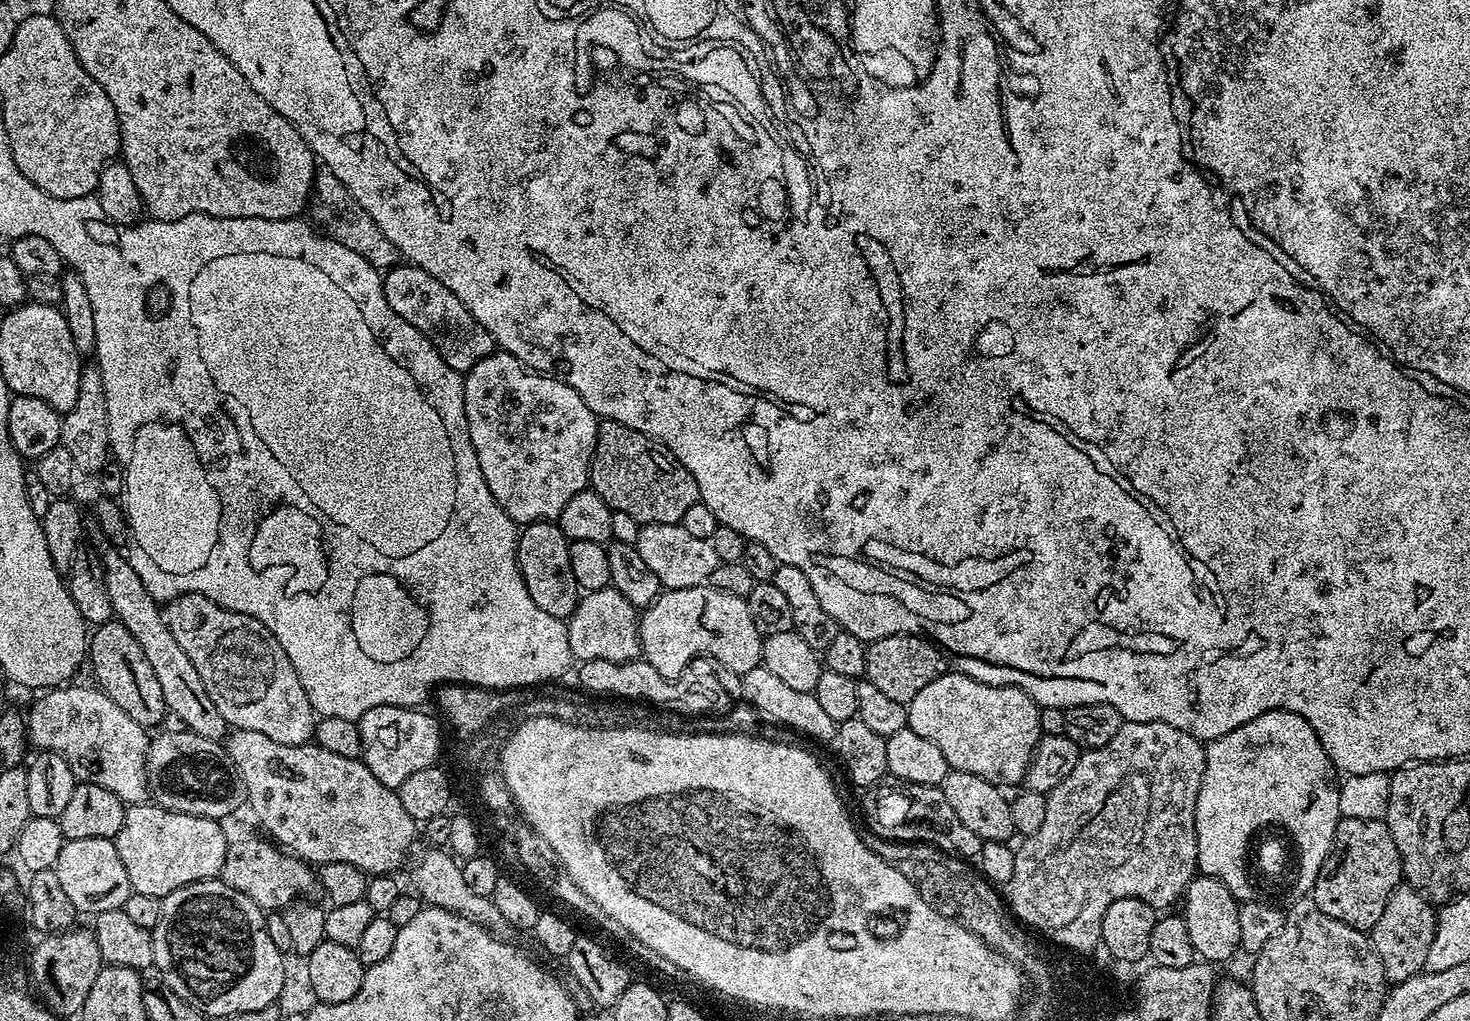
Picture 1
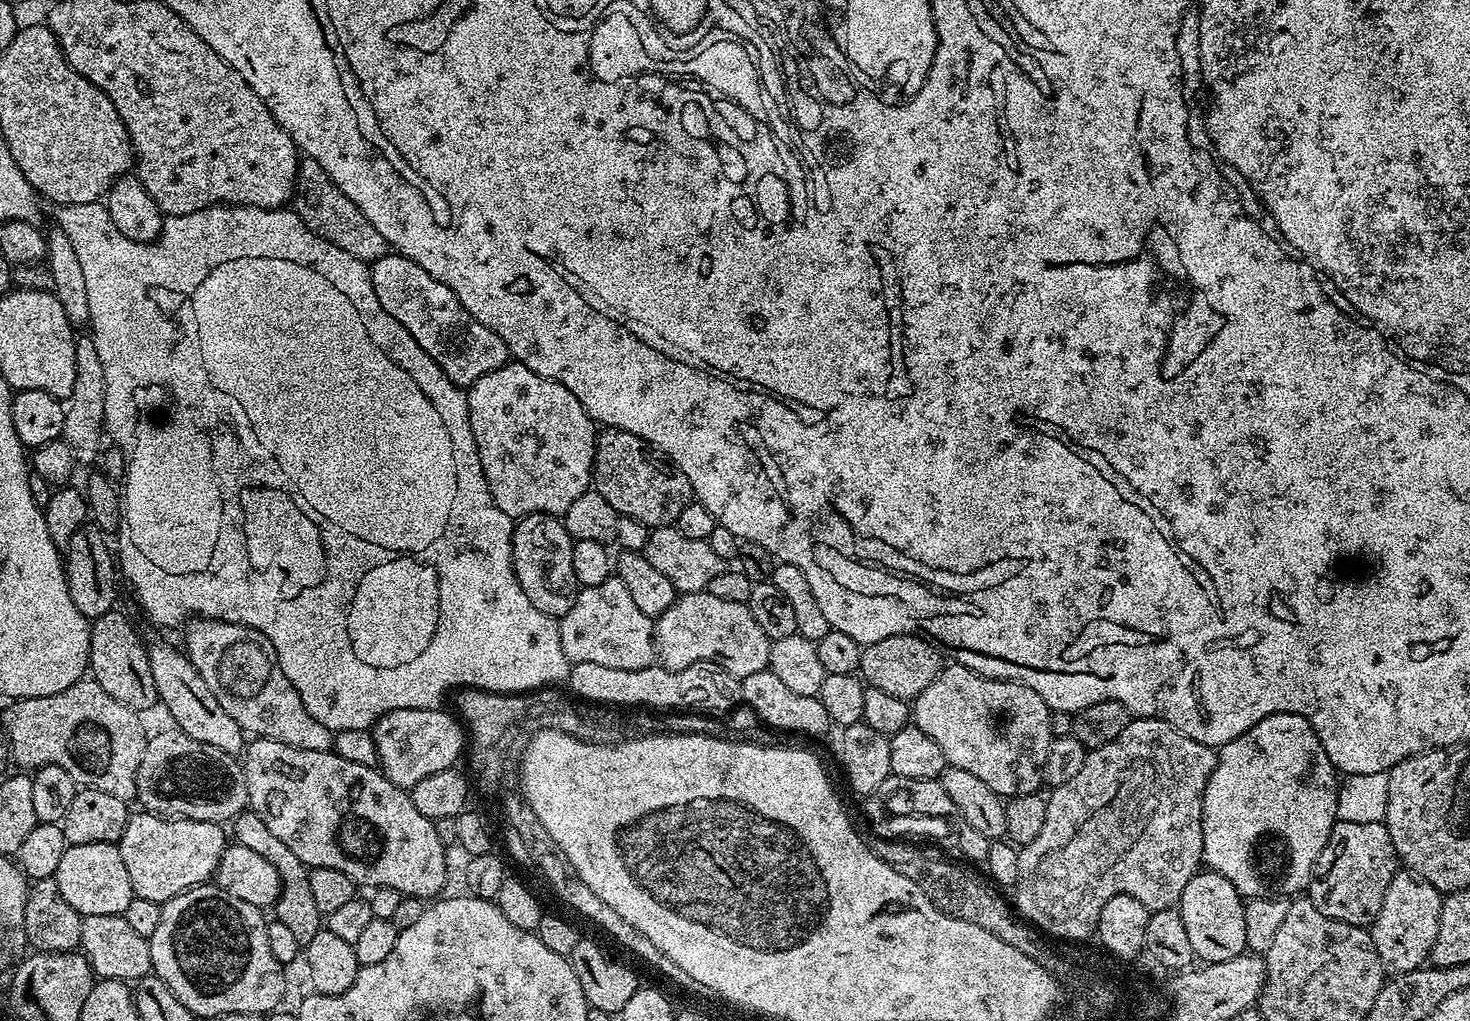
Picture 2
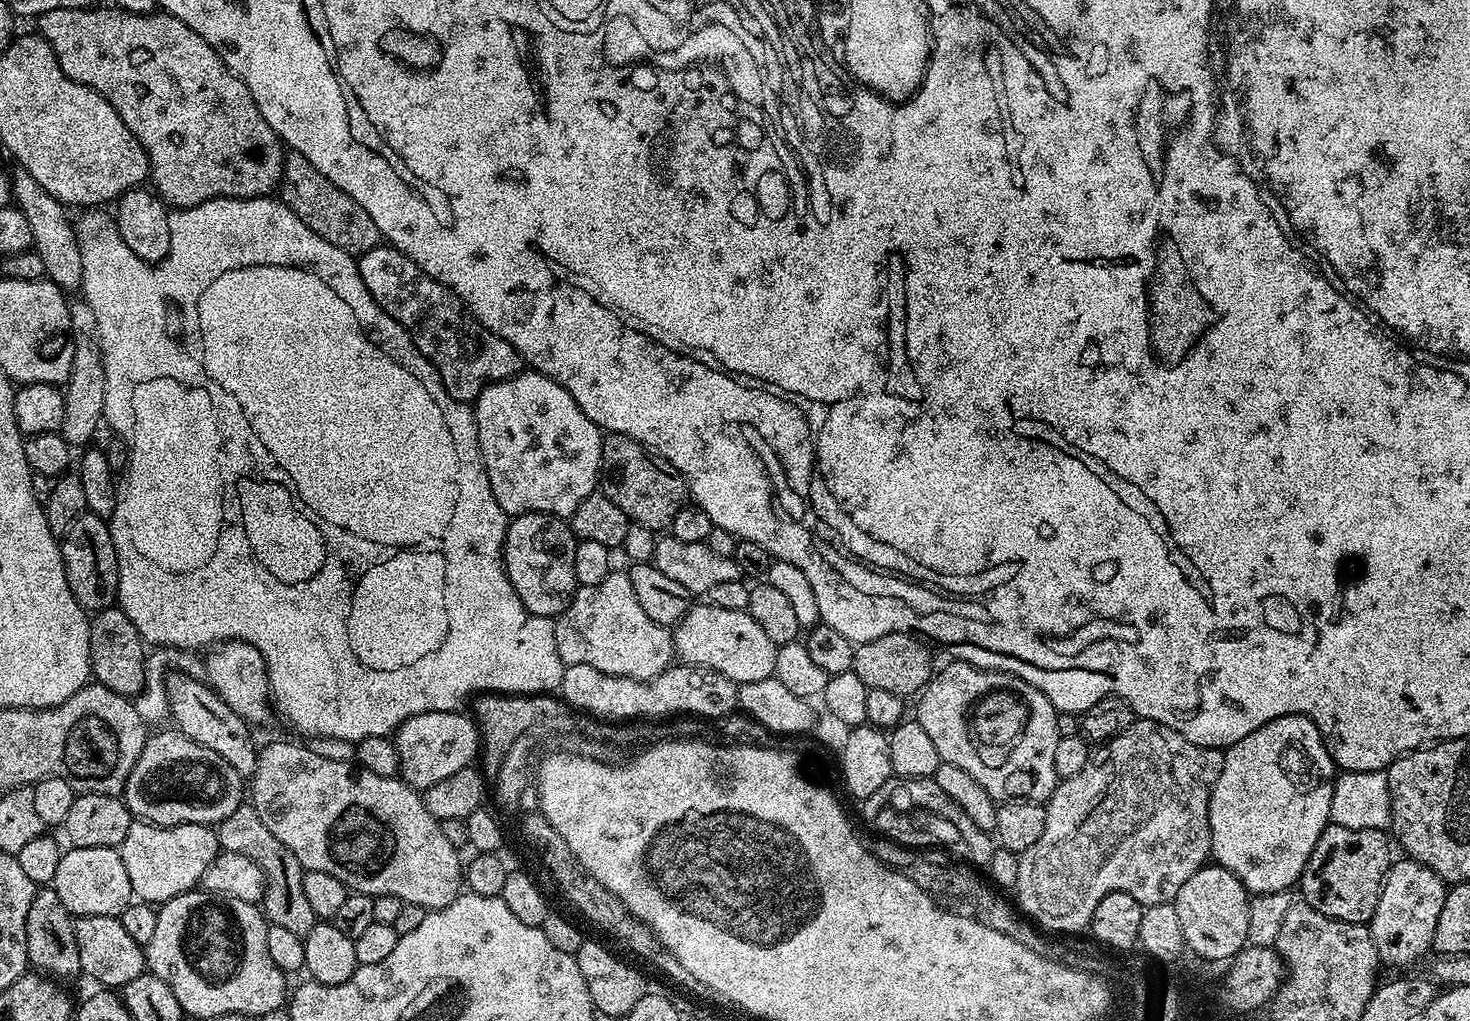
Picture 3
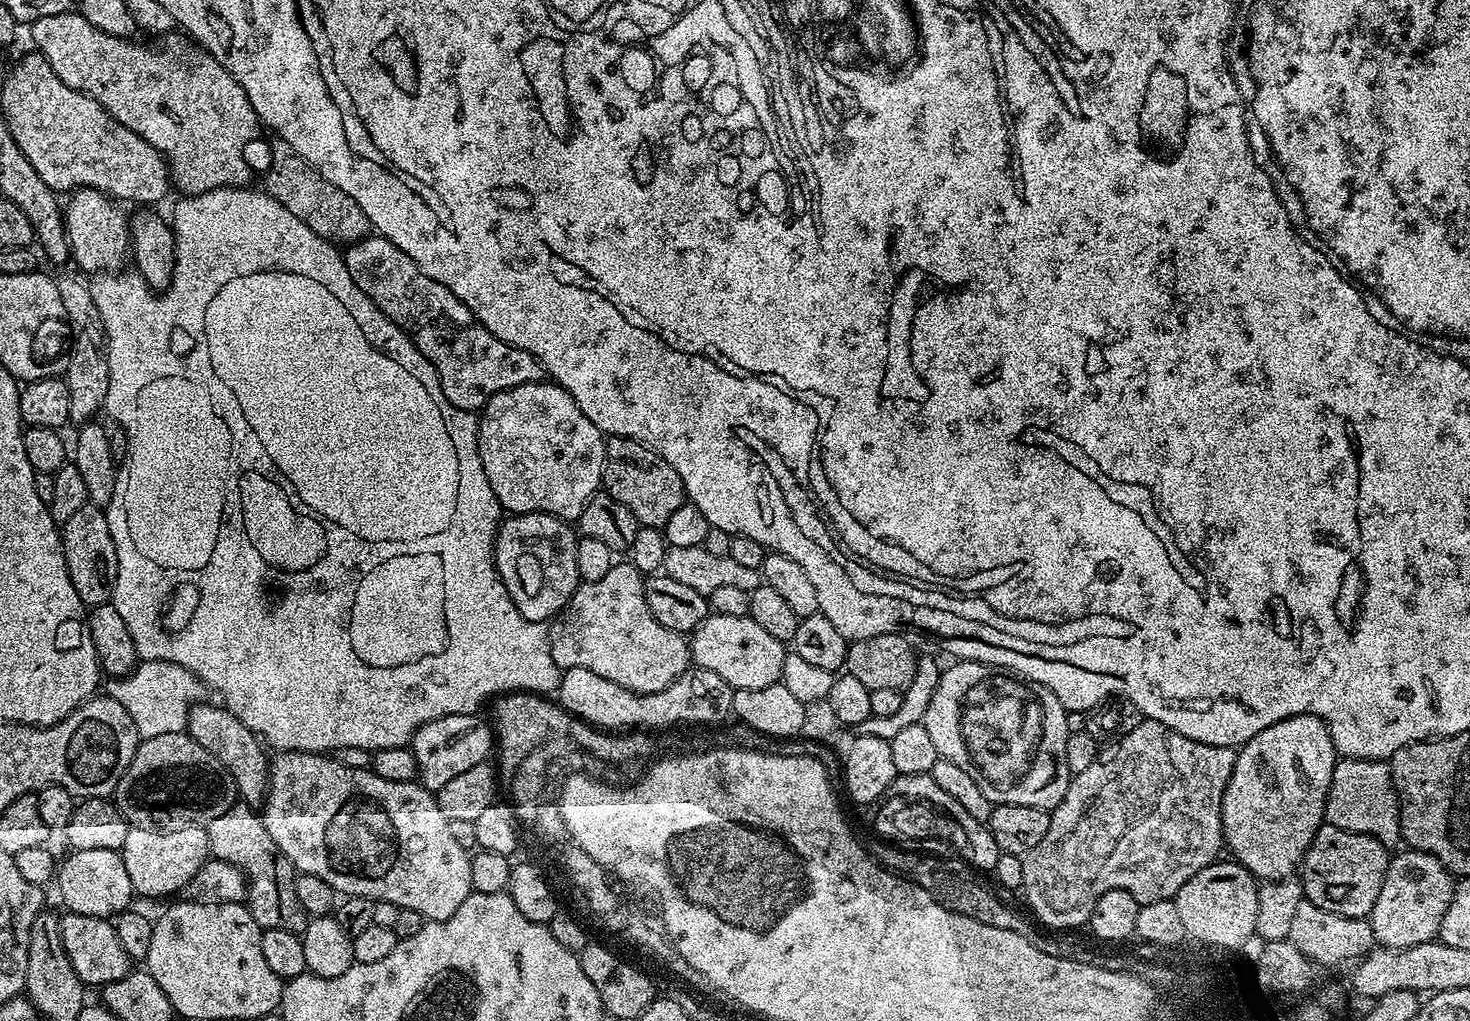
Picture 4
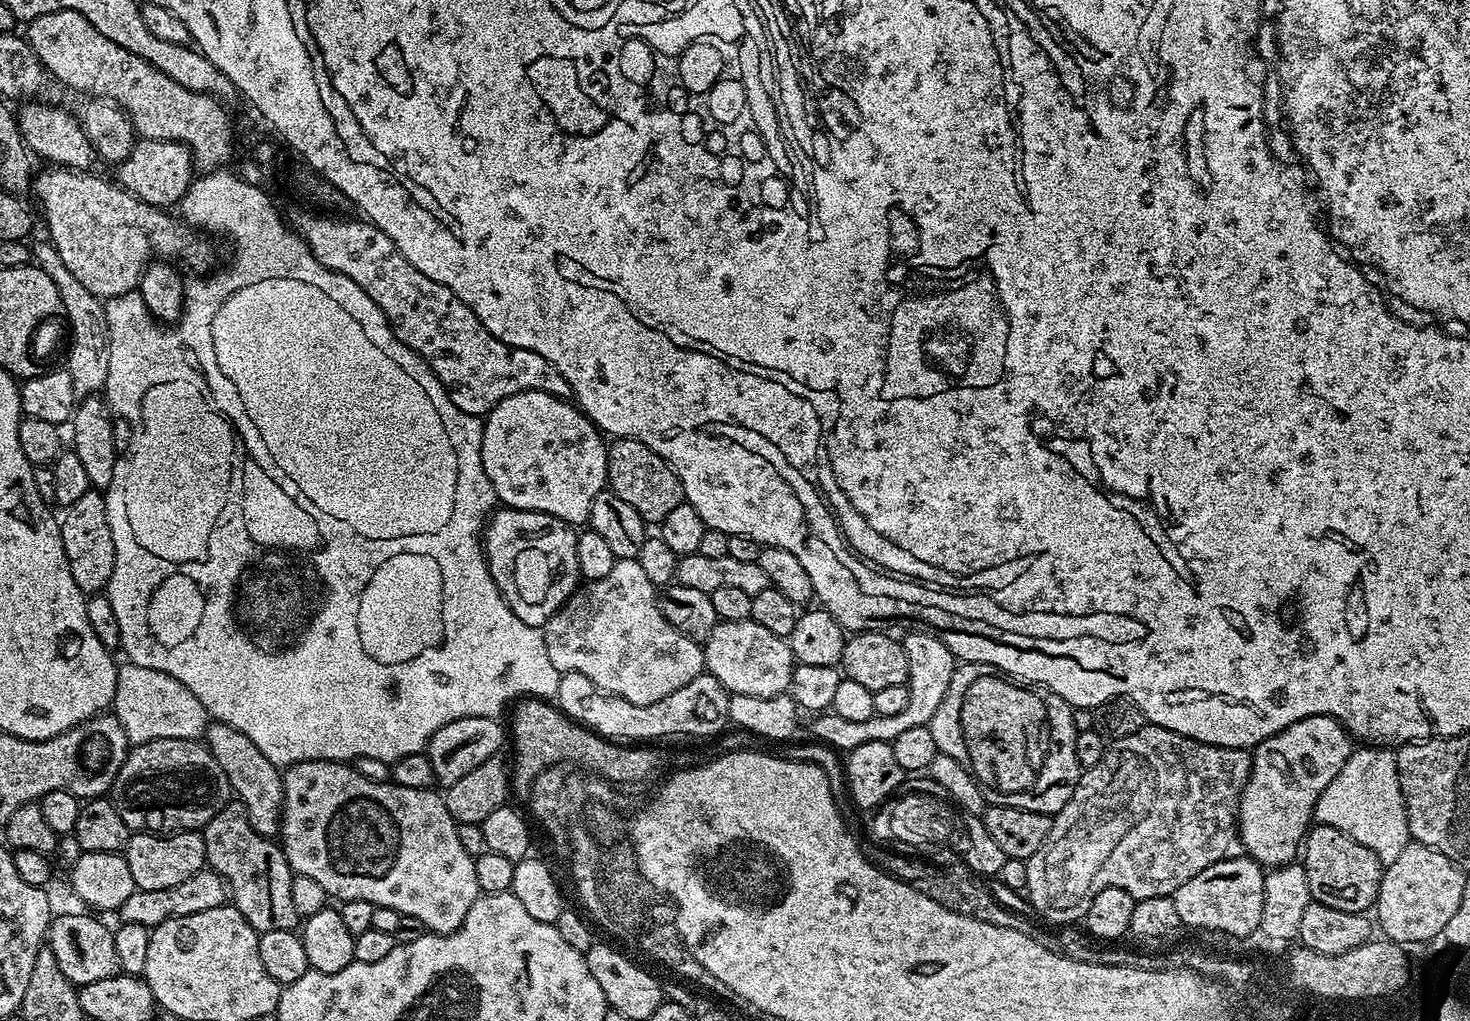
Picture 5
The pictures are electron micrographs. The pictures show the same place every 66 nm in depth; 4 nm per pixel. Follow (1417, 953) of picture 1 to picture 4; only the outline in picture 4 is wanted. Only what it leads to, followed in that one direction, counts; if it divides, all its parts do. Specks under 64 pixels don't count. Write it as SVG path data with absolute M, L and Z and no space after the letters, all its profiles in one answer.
M1403 850L1391 857L1370 917L1372 938L1379 947L1398 949L1437 939L1440 923L1452 901L1453 873L1438 858L1425 852Z

